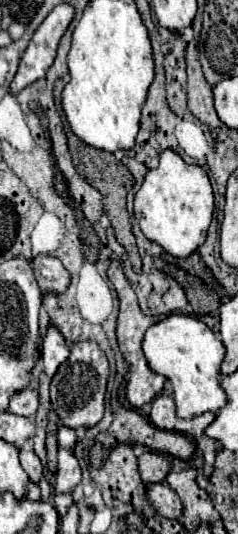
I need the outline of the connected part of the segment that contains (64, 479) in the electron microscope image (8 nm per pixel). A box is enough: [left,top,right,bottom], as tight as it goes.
[54,450,80,492]

